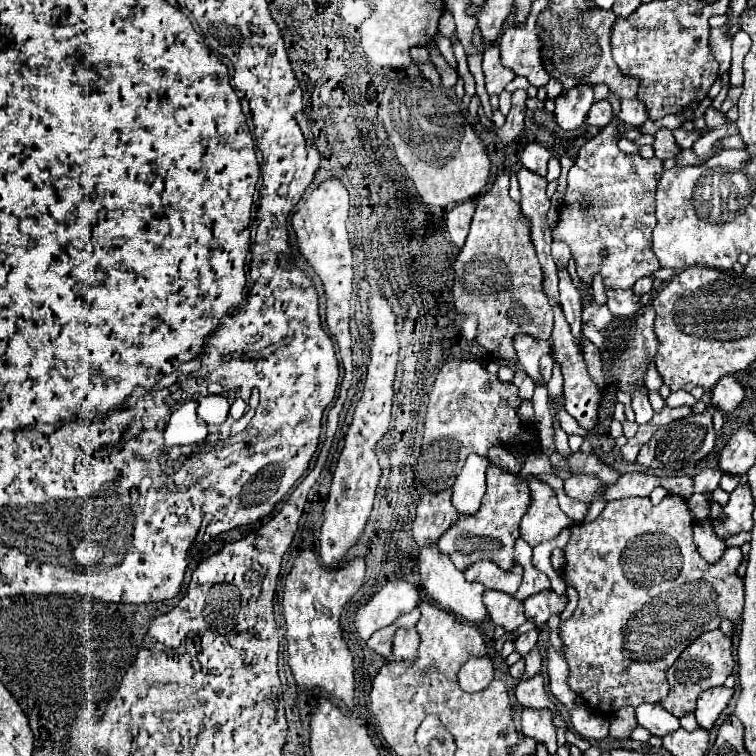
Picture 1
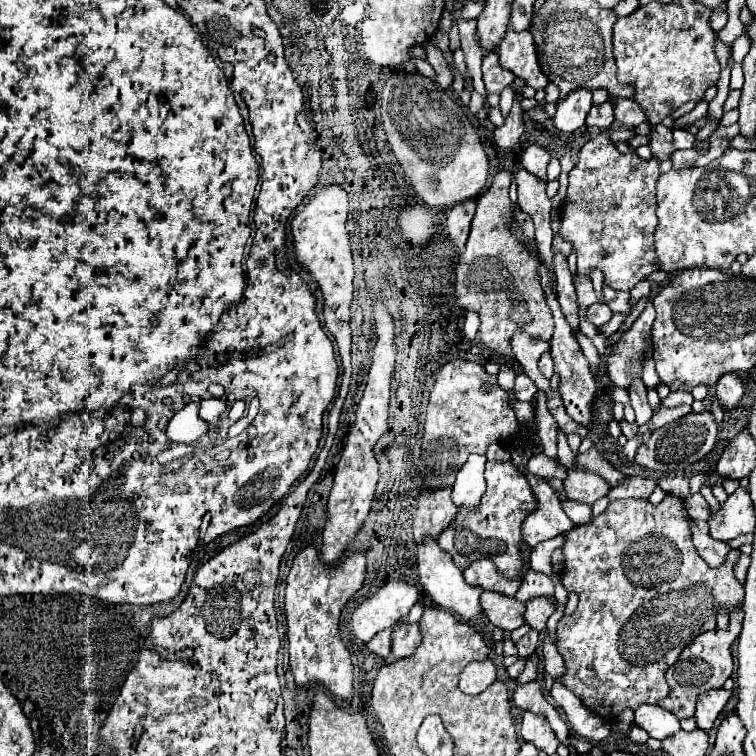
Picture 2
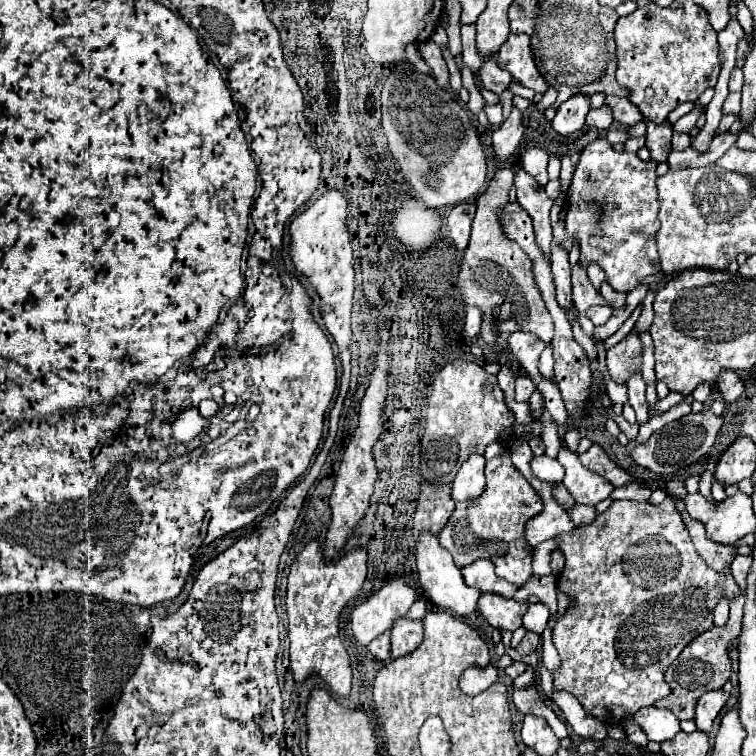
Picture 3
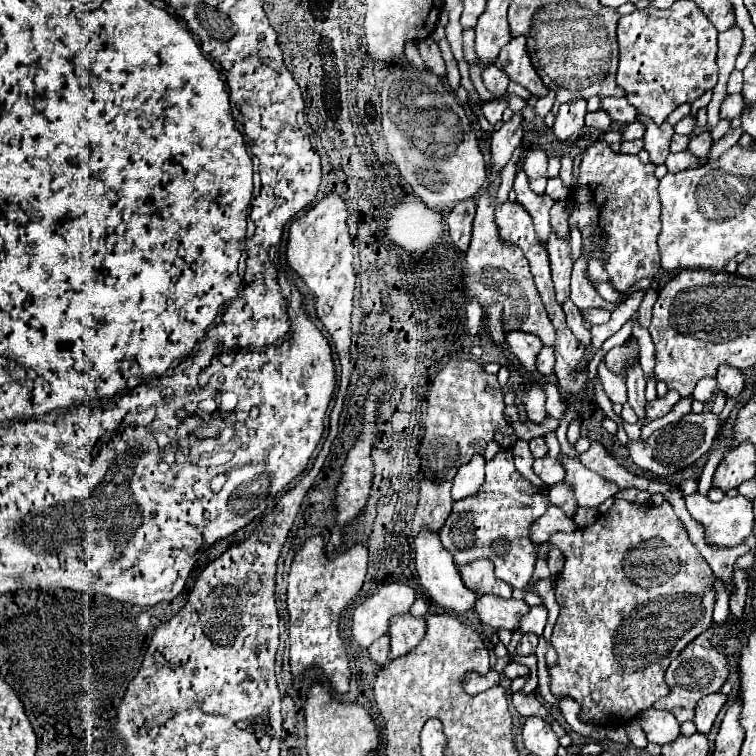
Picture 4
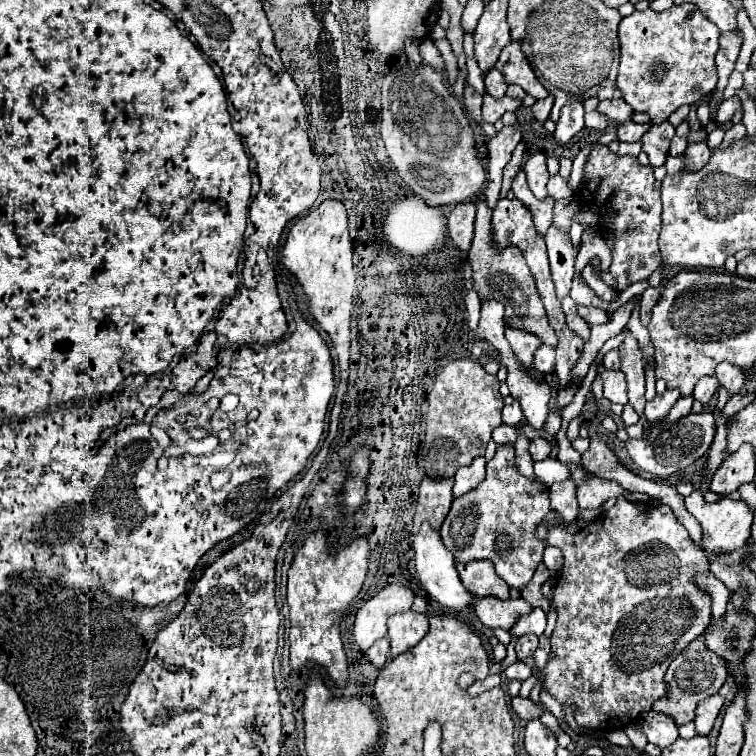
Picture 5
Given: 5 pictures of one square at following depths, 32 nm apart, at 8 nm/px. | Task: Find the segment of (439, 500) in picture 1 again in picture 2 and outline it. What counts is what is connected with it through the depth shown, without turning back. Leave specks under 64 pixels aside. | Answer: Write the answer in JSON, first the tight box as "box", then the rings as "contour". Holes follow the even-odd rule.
{"box":[414,488,456,542],"contour":[[[430,488],[418,494],[418,506],[414,506],[414,540],[422,542],[424,536],[438,538],[440,532],[452,522],[456,506],[448,488]]]}

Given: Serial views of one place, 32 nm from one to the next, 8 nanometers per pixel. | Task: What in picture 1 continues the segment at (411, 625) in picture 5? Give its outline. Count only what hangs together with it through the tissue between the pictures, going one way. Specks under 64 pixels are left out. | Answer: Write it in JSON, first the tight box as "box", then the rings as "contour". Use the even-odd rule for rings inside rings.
{"box":[392,628,418,662],"contour":[[[400,628],[394,632],[394,646],[392,646],[392,656],[394,660],[408,660],[414,662],[416,650],[418,650],[418,632],[416,628]]]}

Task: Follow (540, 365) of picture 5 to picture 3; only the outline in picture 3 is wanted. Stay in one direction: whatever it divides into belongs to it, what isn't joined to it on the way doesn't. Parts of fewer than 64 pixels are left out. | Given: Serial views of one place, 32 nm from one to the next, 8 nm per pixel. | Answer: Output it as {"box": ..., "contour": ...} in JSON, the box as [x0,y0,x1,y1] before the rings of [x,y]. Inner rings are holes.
{"box":[538,348,554,378],"contour":[[[546,348],[546,350],[540,354],[540,358],[538,358],[538,370],[540,370],[540,374],[542,374],[544,378],[552,378],[552,376],[554,376],[552,366],[554,366],[554,356],[552,356],[552,350]]]}

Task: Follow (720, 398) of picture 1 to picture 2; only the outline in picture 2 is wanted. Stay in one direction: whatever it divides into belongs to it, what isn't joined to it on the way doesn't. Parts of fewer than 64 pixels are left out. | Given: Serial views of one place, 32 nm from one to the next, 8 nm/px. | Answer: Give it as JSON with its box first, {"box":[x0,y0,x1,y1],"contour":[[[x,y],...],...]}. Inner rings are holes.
{"box":[716,374,744,408],"contour":[[[722,374],[716,384],[716,400],[722,402],[724,408],[734,408],[744,394],[744,386],[736,374]]]}

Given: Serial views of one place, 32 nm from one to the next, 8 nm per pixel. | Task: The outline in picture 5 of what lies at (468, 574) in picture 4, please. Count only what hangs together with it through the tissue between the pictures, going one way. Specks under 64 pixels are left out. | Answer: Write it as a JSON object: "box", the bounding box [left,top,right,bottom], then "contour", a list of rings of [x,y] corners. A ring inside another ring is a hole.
{"box":[458,560,510,600],"contour":[[[474,560],[474,562],[458,562],[460,580],[466,586],[466,590],[474,592],[478,598],[494,596],[498,600],[510,598],[510,586],[498,578],[494,564],[490,560]]]}

